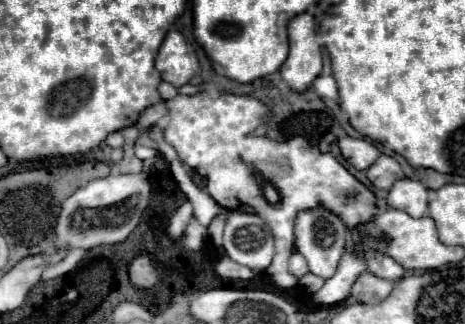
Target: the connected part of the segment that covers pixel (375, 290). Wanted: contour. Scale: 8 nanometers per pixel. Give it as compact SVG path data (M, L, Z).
M365 271L357 277L357 281L351 287L351 295L359 303L377 305L381 303L393 289L393 281L383 281L381 277L375 277L371 271Z

